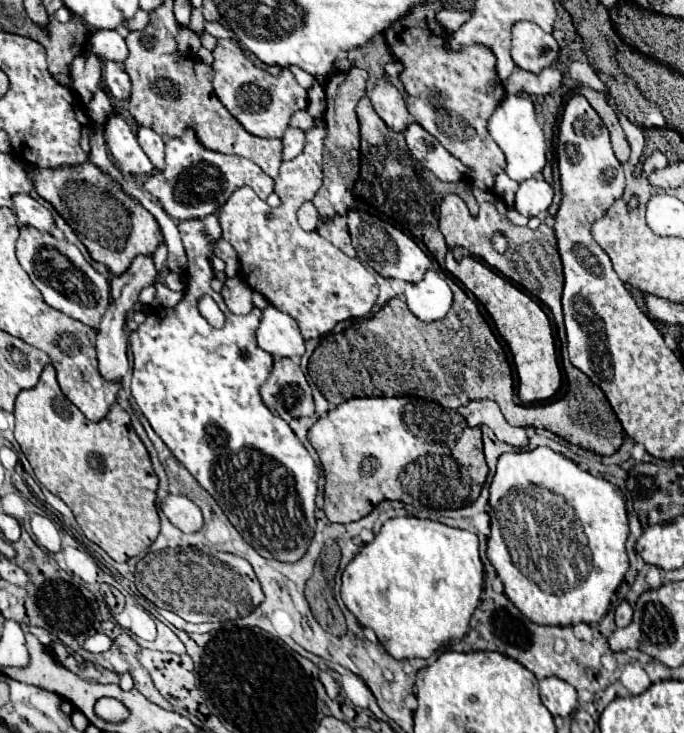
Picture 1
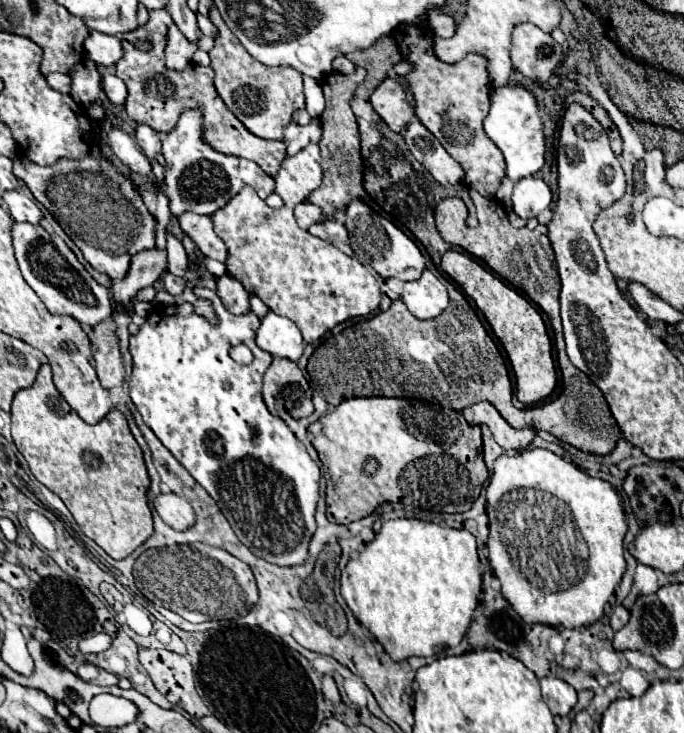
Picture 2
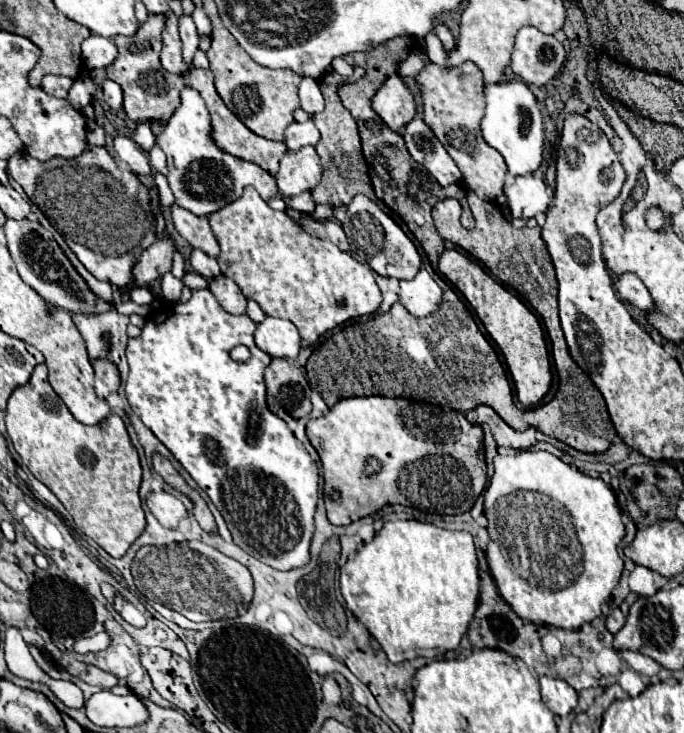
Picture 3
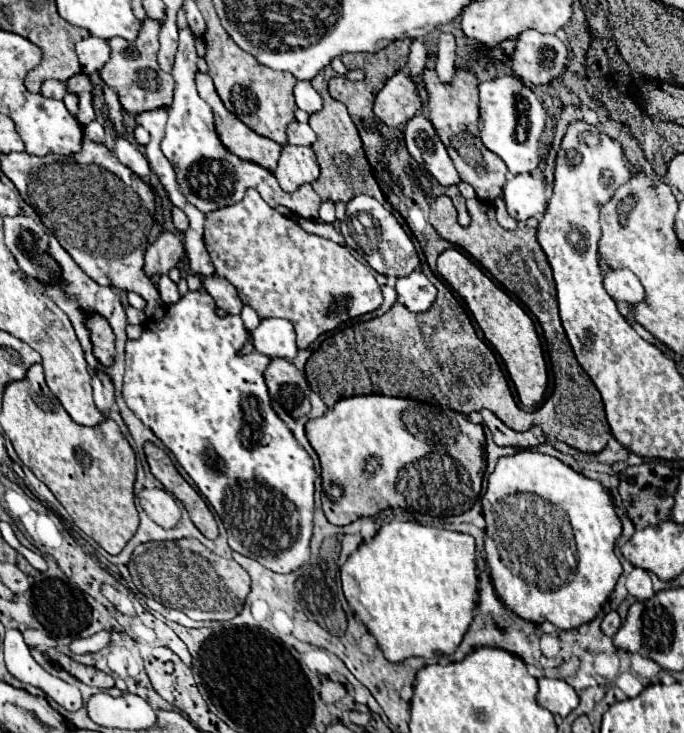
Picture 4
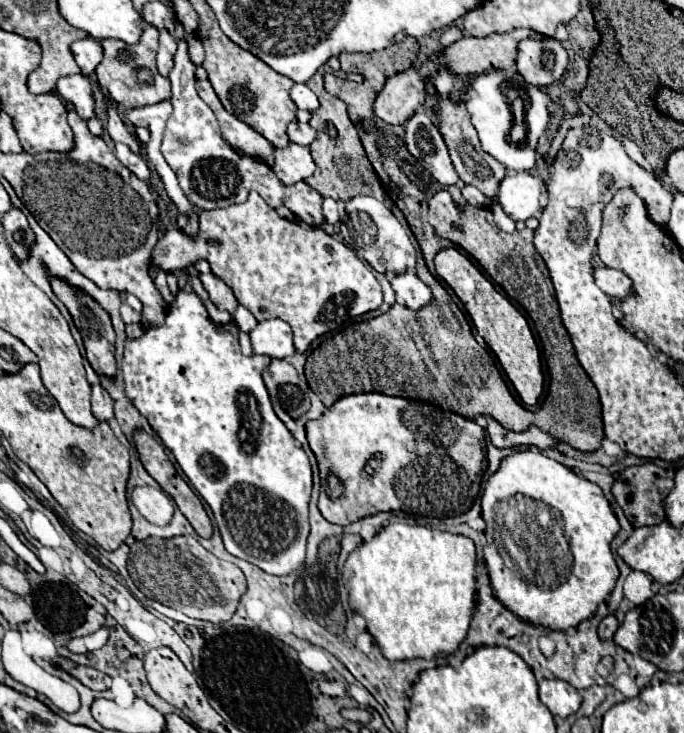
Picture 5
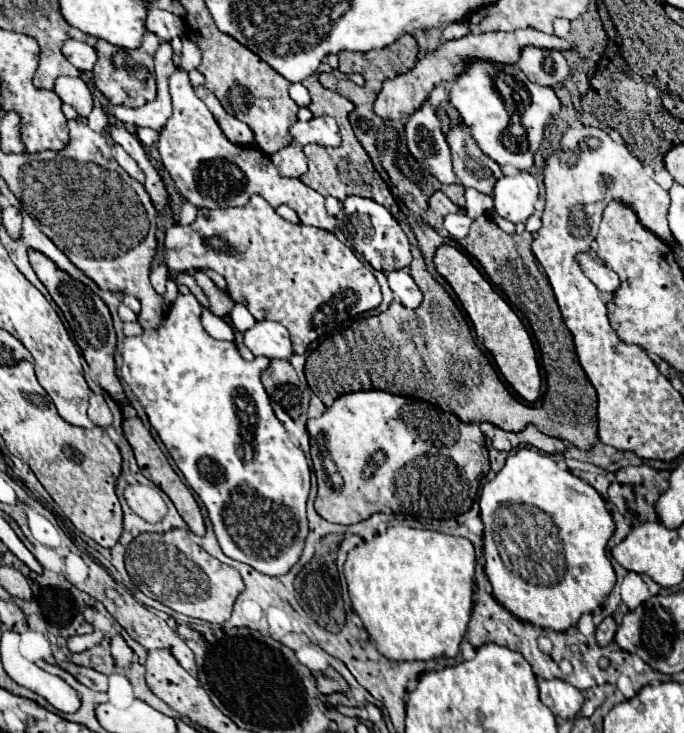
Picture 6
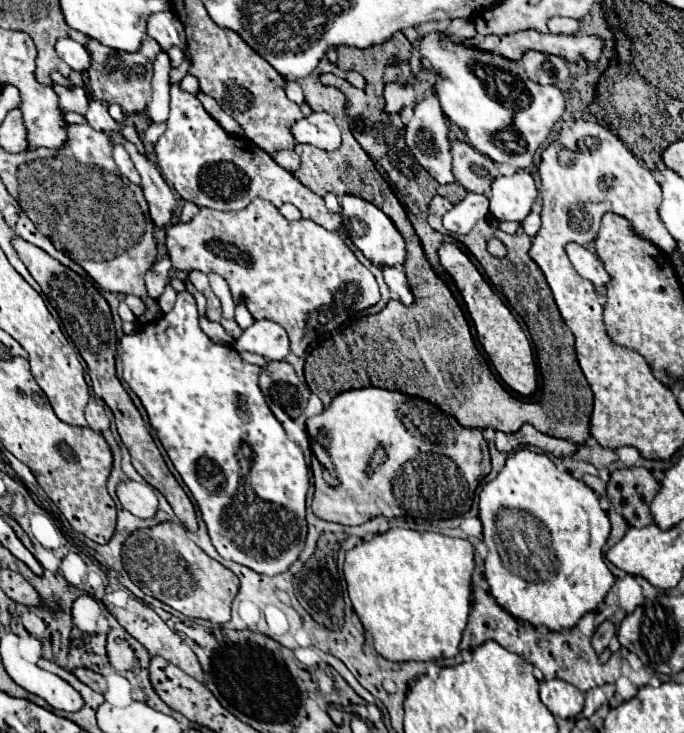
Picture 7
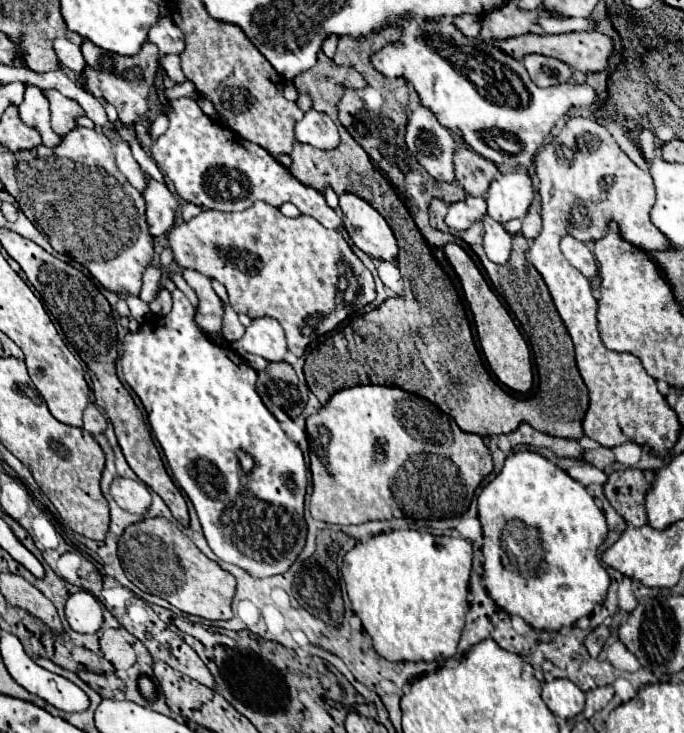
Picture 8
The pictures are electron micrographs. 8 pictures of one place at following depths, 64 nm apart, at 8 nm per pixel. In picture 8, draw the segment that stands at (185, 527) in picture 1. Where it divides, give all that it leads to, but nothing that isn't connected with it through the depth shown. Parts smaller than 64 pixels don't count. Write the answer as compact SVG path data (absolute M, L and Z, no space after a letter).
M116 478L110 486L110 492L120 508L124 508L132 514L138 514L138 516L146 516L150 504L152 504L152 494L144 482Z

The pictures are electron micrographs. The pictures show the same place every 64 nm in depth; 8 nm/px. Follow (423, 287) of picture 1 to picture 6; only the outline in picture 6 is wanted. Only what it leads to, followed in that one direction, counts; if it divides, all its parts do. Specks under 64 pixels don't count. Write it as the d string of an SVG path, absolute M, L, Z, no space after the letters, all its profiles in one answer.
M408 268L390 272L386 278L388 278L388 284L390 284L392 292L394 292L396 302L400 302L402 306L412 308L412 310L422 304L422 298L424 296L422 296L418 284L414 282L414 278L410 276L410 270Z

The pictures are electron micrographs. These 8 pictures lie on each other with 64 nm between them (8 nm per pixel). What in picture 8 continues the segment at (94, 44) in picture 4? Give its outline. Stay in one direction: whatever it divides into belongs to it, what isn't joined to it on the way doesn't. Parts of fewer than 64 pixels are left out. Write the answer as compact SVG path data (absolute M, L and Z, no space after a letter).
M56 38L56 40L54 40L54 50L56 50L56 56L60 58L60 62L62 62L66 68L70 68L70 70L74 70L74 72L78 72L78 74L86 68L84 56L82 56L82 52L80 52L80 46L72 44L70 40L66 40L66 38Z

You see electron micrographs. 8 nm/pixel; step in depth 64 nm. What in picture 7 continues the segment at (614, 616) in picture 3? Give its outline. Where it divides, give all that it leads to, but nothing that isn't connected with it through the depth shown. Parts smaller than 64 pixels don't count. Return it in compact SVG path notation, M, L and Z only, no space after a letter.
M604 620L604 622L596 628L596 632L594 632L594 636L592 636L592 646L594 646L594 650L596 650L598 654L602 654L602 652L608 648L608 644L612 642L614 634L616 634L614 624L612 624L610 620Z

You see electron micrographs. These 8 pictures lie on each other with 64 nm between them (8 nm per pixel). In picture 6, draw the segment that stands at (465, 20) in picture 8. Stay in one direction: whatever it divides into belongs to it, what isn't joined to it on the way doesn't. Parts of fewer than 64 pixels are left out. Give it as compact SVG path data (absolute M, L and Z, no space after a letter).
M454 22L454 24L450 24L450 26L444 28L442 38L444 38L444 40L452 40L452 38L462 38L462 36L466 36L466 34L468 34L468 28L466 28L462 22Z

